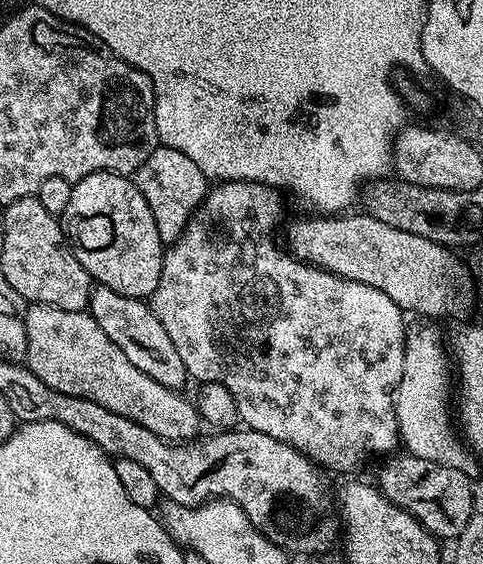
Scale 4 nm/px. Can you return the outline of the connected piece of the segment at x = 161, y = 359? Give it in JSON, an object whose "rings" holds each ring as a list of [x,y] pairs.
{"rings":[[[97,285],[89,294],[87,310],[99,329],[103,329],[103,333],[107,333],[107,337],[111,337],[111,341],[115,341],[123,353],[127,353],[127,361],[131,361],[135,369],[143,369],[147,377],[159,381],[159,385],[167,385],[173,391],[184,388],[187,376],[183,360],[179,358],[171,337],[167,337],[167,329],[159,325],[159,317],[155,317],[152,306],[146,300],[123,297],[123,293],[115,293],[115,289]]]}

